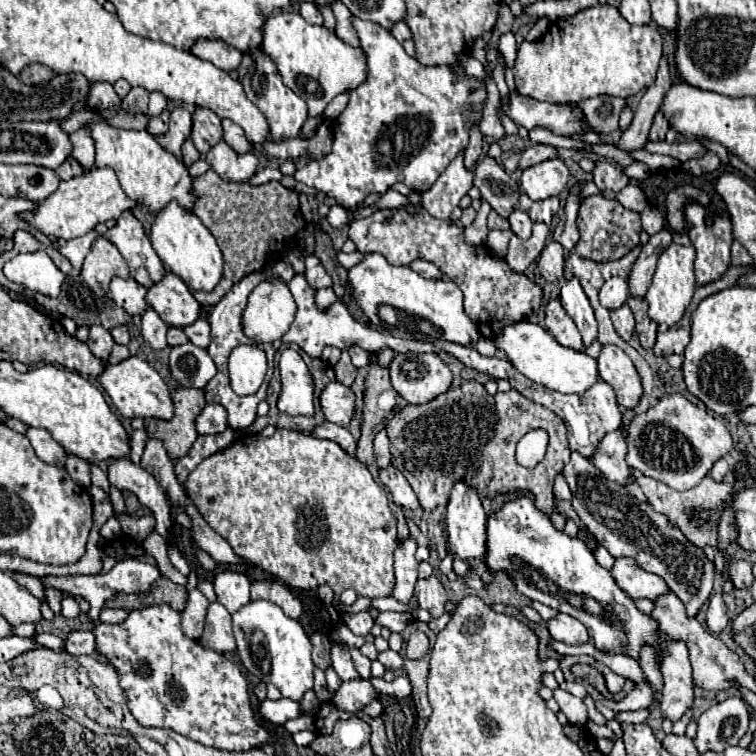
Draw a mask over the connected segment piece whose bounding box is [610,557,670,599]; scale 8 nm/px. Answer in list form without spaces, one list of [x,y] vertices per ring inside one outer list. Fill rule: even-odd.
[[[618,557],[610,573],[614,583],[632,599],[656,599],[658,595],[670,591],[658,575],[646,573],[632,557]]]

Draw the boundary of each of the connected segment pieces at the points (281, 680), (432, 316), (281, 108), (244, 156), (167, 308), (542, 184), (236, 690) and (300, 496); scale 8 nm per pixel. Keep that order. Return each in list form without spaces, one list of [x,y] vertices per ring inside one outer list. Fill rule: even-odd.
[[[250,601],[238,613],[232,615],[232,629],[236,639],[236,653],[240,655],[242,665],[264,683],[278,687],[282,697],[300,699],[314,685],[312,677],[312,645],[302,625],[296,619],[290,619],[276,603],[272,601]]]
[[[368,253],[364,261],[350,269],[350,283],[354,289],[354,299],[374,327],[382,327],[394,337],[418,339],[418,341],[450,341],[464,347],[472,347],[482,339],[480,325],[464,311],[462,289],[452,281],[424,279],[414,273],[408,265],[390,265],[380,253]],[[390,305],[398,313],[398,323],[390,325],[378,317],[378,309]]]
[[[262,47],[248,49],[248,55],[252,59],[252,65],[250,65],[250,69],[246,71],[246,75],[242,79],[246,97],[266,115],[274,141],[284,141],[284,139],[298,137],[304,121],[308,119],[308,107],[306,107],[306,103],[292,89],[288,89],[282,83],[282,77],[280,77],[280,71],[278,71],[276,63],[264,53]]]
[[[226,141],[216,143],[208,151],[206,161],[224,181],[236,181],[236,183],[248,181],[258,169],[258,159],[252,151],[236,153]]]
[[[166,271],[164,277],[148,289],[146,299],[170,327],[186,327],[200,317],[200,303],[192,297],[188,285],[172,271]]]
[[[548,159],[524,169],[520,183],[522,183],[522,191],[530,199],[542,201],[558,195],[566,187],[568,177],[570,173],[562,159]]]
[[[152,605],[136,609],[120,625],[98,623],[94,627],[96,649],[112,663],[120,675],[120,685],[126,693],[128,707],[136,721],[144,727],[166,727],[208,747],[226,751],[250,749],[268,741],[268,731],[258,725],[250,707],[248,681],[234,661],[228,661],[222,653],[204,649],[194,639],[188,639],[180,627],[180,613],[170,605]]]
[[[276,429],[276,433],[272,437],[264,437],[260,433],[256,435],[242,435],[238,437],[230,447],[206,457],[184,481],[184,489],[188,493],[188,497],[192,499],[192,503],[198,507],[200,503],[200,513],[202,517],[208,521],[208,525],[220,535],[224,537],[230,547],[234,549],[234,553],[242,559],[246,559],[252,565],[262,567],[264,571],[272,573],[274,577],[278,577],[280,581],[284,581],[290,587],[296,589],[316,589],[318,585],[326,583],[332,587],[332,591],[336,595],[340,595],[346,589],[356,589],[358,595],[364,597],[388,597],[392,595],[392,587],[394,587],[394,549],[398,547],[398,539],[396,539],[396,517],[392,515],[390,507],[388,507],[388,495],[386,491],[372,479],[370,471],[352,455],[348,455],[338,443],[328,441],[328,439],[316,439],[312,435],[304,435],[300,431],[292,431],[292,429]]]

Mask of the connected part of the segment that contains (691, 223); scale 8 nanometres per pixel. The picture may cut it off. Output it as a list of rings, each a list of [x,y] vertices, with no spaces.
[[[688,203],[686,205],[686,233],[696,247],[696,283],[706,285],[710,281],[716,281],[726,267],[730,265],[730,245],[732,245],[732,223],[728,217],[714,215],[712,223],[708,223],[708,211],[700,203]]]

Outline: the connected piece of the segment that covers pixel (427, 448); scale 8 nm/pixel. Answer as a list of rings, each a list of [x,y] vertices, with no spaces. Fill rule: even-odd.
[[[468,381],[458,387],[452,387],[450,393],[444,393],[442,397],[436,397],[434,401],[426,405],[406,405],[400,409],[386,425],[388,439],[390,439],[390,451],[392,451],[392,465],[402,471],[402,475],[408,479],[410,487],[414,489],[420,505],[424,511],[430,511],[438,505],[446,505],[450,489],[458,477],[462,481],[470,481],[470,485],[478,485],[478,491],[482,497],[494,497],[498,493],[508,491],[528,491],[534,495],[538,509],[546,509],[546,513],[552,513],[554,507],[554,495],[552,495],[552,483],[554,475],[560,473],[570,459],[570,447],[566,439],[566,427],[558,415],[554,415],[550,409],[526,399],[516,389],[508,393],[496,393],[490,397],[486,389],[480,383]],[[532,429],[544,429],[550,435],[550,445],[544,455],[544,459],[536,467],[524,467],[516,463],[516,443]]]

